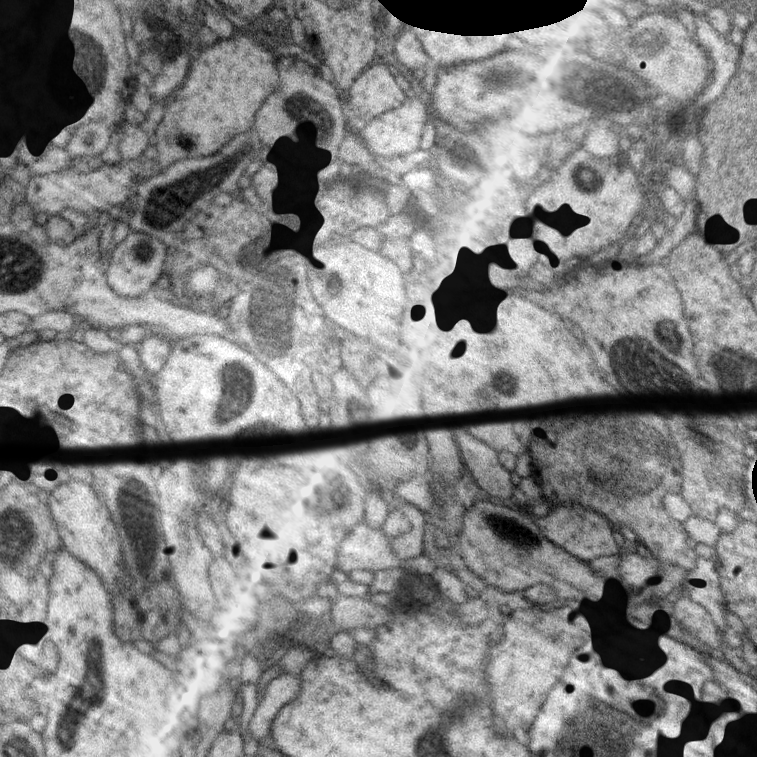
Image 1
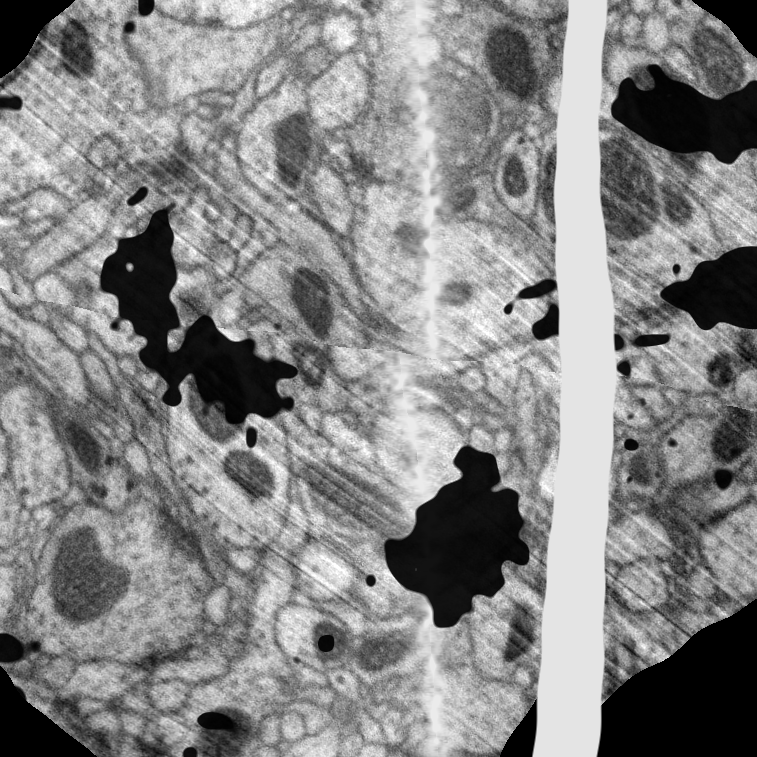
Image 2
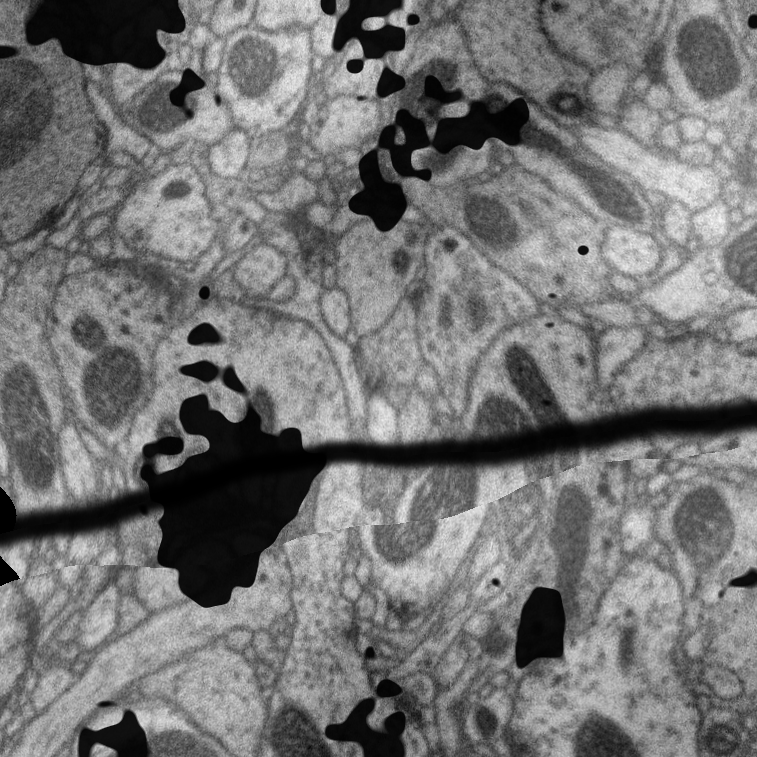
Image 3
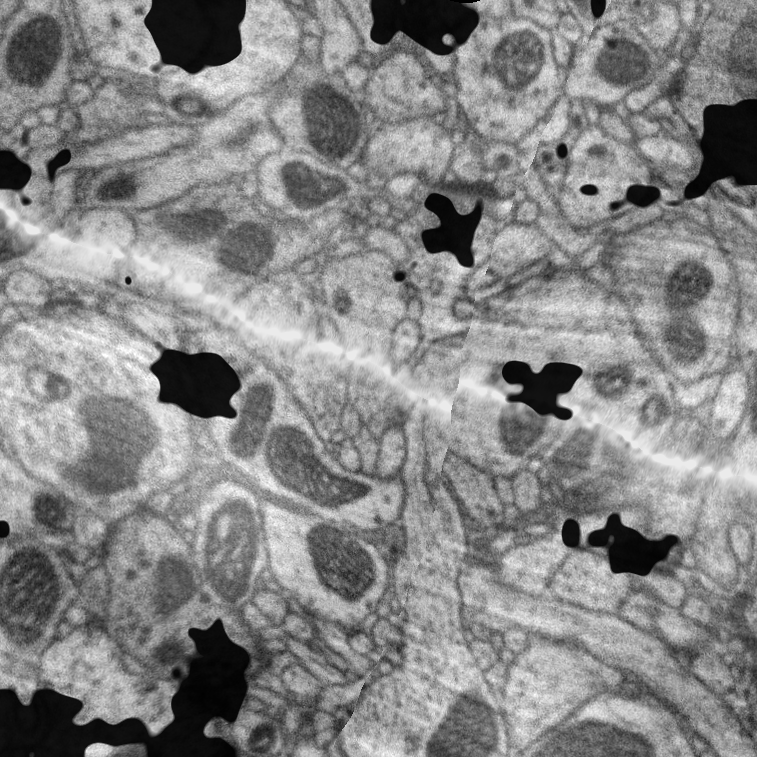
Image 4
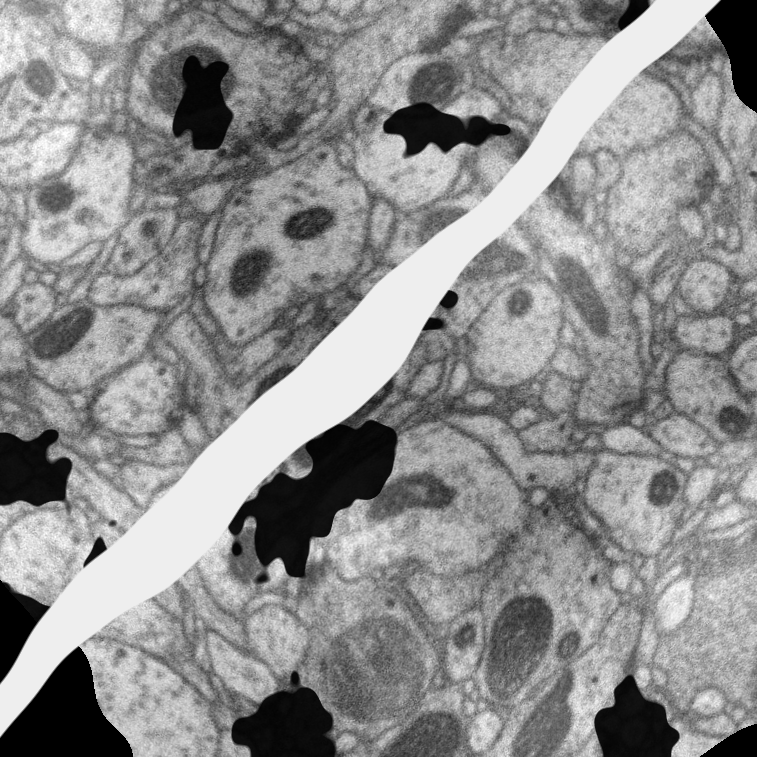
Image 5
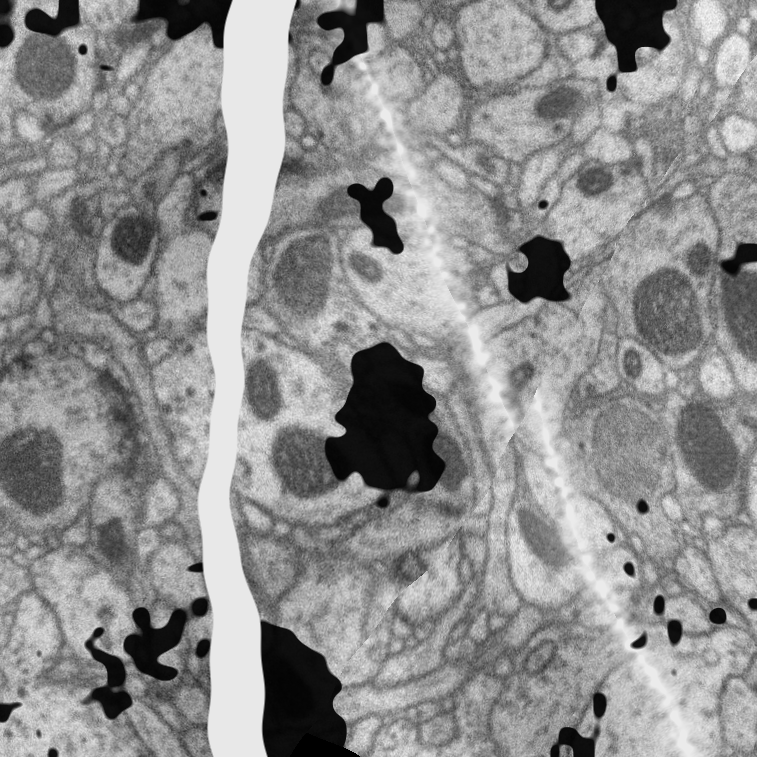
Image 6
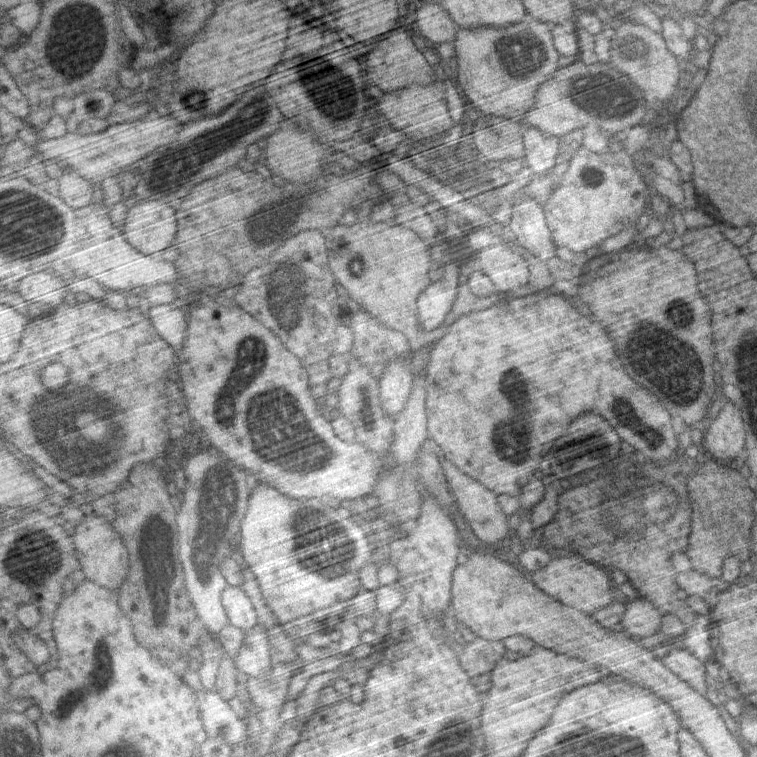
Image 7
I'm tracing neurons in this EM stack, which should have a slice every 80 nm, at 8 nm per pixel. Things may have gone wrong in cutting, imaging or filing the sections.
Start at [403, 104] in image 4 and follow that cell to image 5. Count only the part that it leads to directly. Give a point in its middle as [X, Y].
[703, 285]

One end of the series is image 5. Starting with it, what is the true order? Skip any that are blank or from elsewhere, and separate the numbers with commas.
5, 6, 2, 1, 7, 3, 4

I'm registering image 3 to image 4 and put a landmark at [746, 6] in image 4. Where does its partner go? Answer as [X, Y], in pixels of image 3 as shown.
[42, 57]

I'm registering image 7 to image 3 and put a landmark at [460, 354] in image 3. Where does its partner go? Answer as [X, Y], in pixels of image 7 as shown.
[304, 352]

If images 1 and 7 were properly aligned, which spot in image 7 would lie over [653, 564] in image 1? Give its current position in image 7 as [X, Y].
[645, 615]

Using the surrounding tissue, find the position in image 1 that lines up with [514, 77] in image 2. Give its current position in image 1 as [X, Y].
[694, 430]

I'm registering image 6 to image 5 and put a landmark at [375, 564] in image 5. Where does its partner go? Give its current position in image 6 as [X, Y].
[561, 407]

